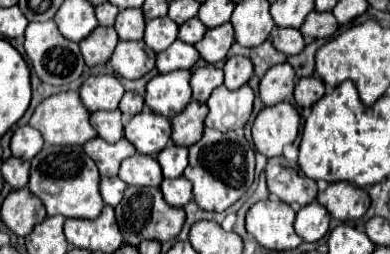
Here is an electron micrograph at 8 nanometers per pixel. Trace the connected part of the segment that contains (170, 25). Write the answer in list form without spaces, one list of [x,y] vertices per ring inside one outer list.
[[[169,17],[151,19],[145,25],[145,37],[143,37],[143,41],[155,53],[159,53],[161,49],[167,49],[177,39],[177,29],[179,29],[179,25],[175,25],[175,21],[171,21]]]

